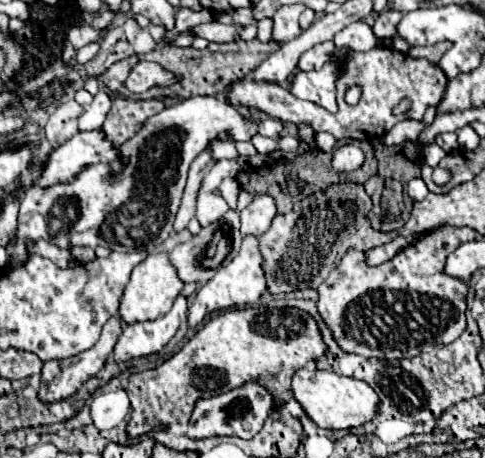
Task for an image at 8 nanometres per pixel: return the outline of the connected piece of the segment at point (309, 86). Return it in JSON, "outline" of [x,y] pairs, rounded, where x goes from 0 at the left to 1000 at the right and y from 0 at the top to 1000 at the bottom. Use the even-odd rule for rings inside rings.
{"outline":[[[674,135],[662,153],[612,157],[612,166],[604,170],[600,205],[621,218],[649,223],[649,227],[674,236],[678,245],[687,245],[687,240],[695,240],[695,227],[691,227],[695,166],[699,166],[699,144],[691,135]]]}

